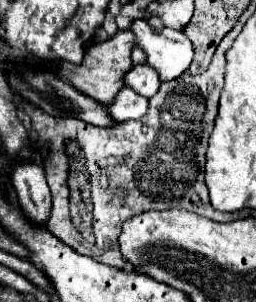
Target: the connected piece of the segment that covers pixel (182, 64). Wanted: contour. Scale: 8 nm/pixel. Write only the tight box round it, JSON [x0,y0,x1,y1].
[130,18,192,80]

